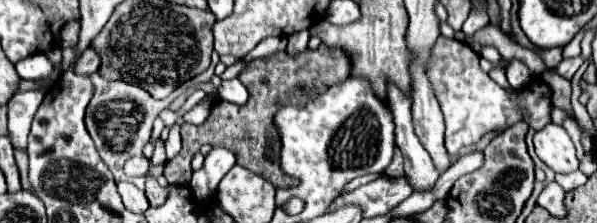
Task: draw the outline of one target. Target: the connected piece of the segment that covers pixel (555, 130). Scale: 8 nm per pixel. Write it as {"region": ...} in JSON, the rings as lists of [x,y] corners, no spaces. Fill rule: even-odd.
{"region":[[[545,125],[541,131],[535,133],[533,143],[537,157],[555,173],[577,171],[579,159],[575,155],[575,145],[561,125]]]}

